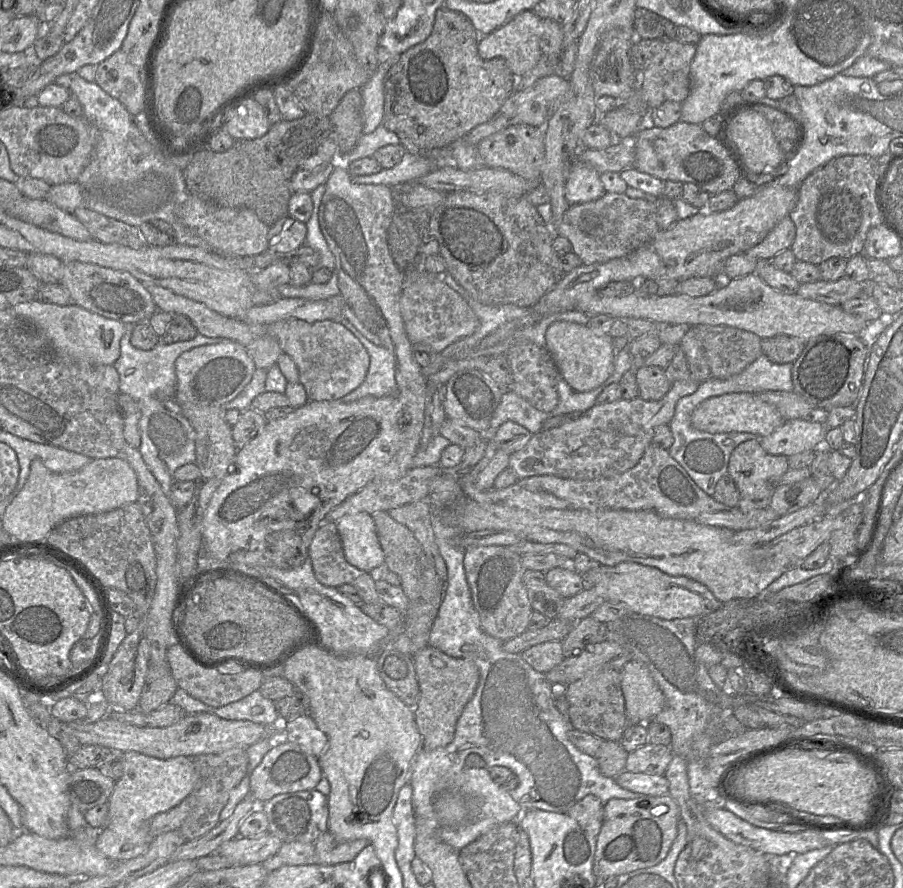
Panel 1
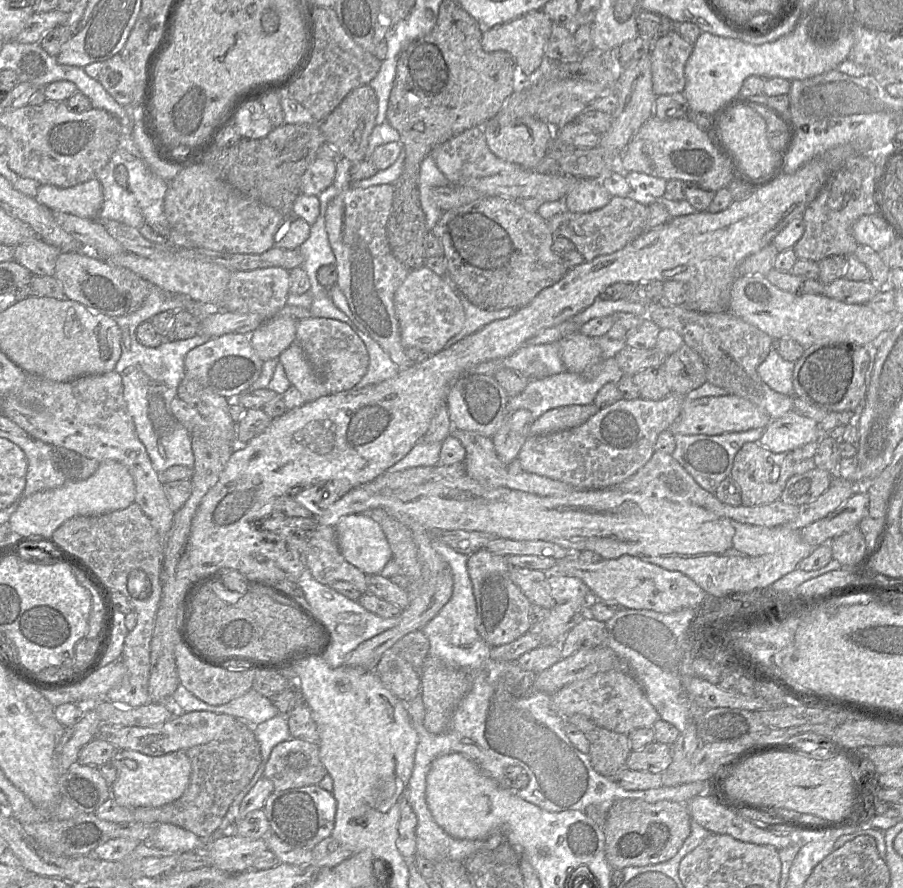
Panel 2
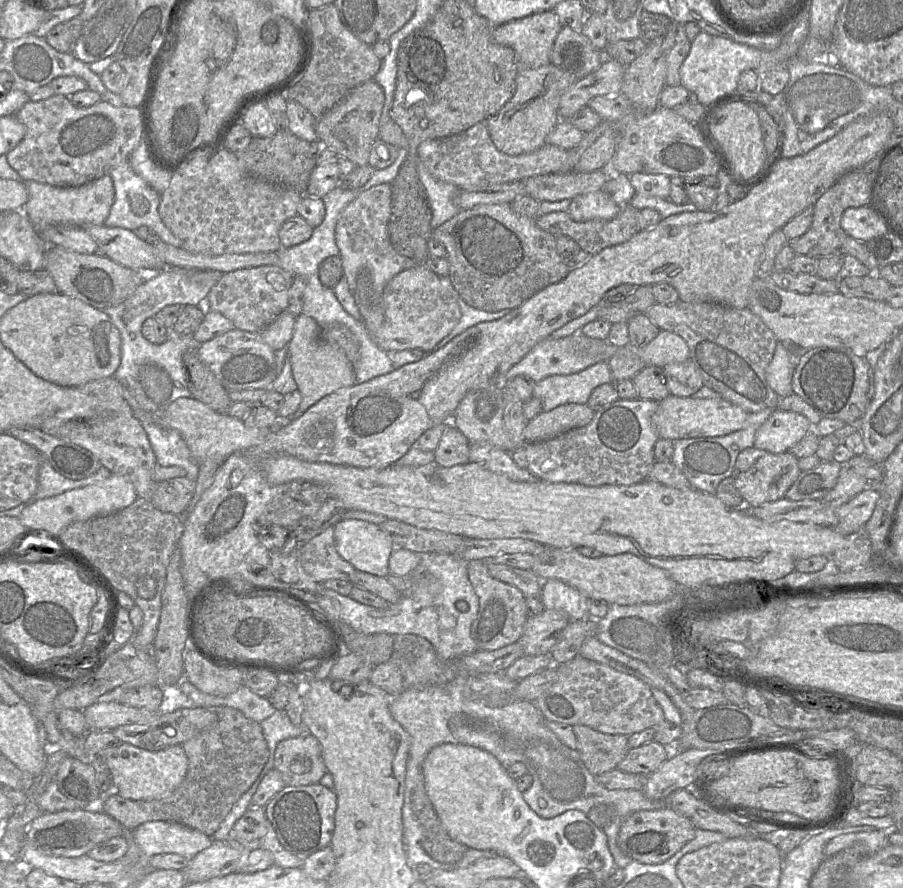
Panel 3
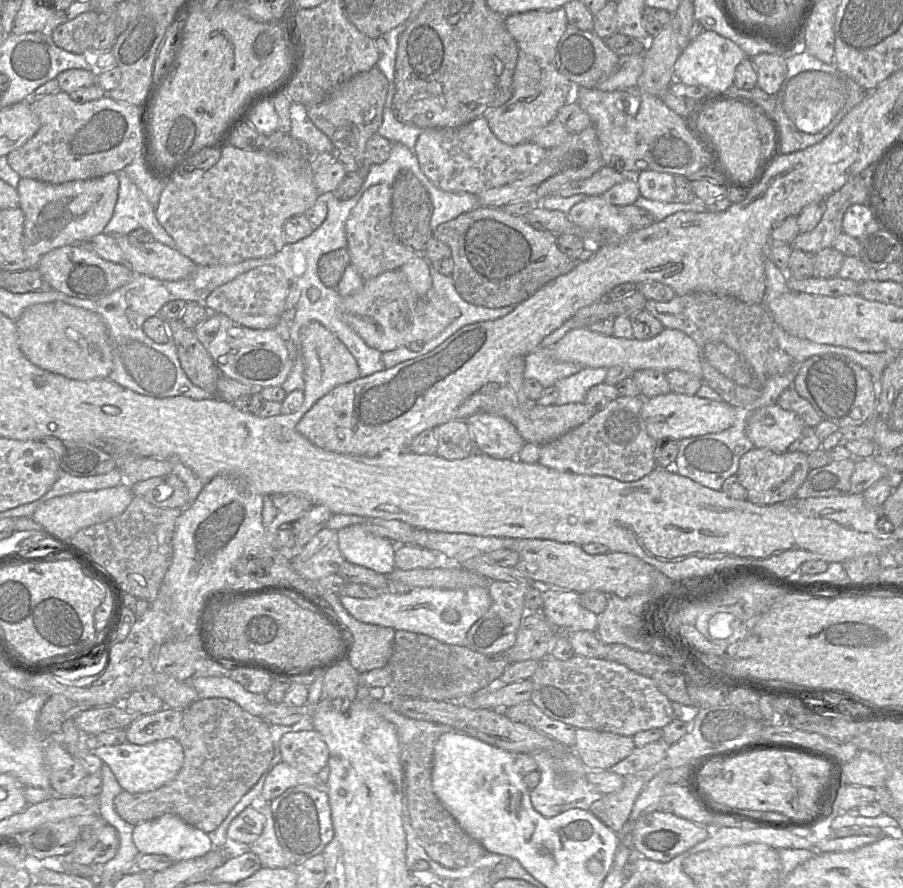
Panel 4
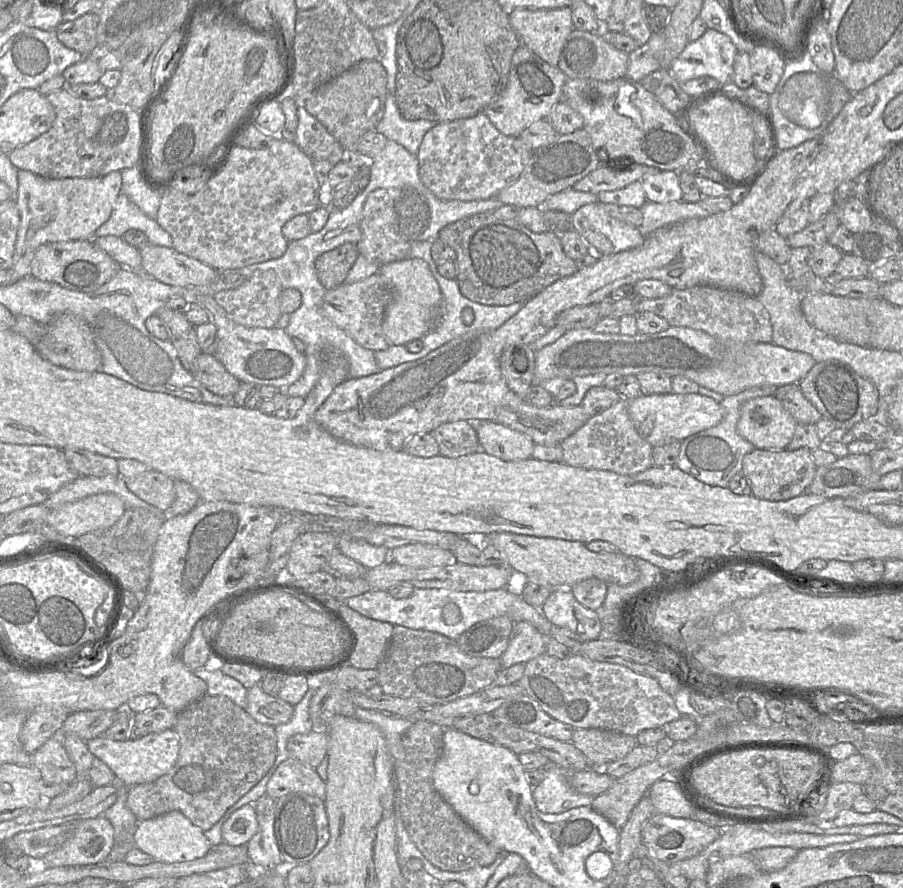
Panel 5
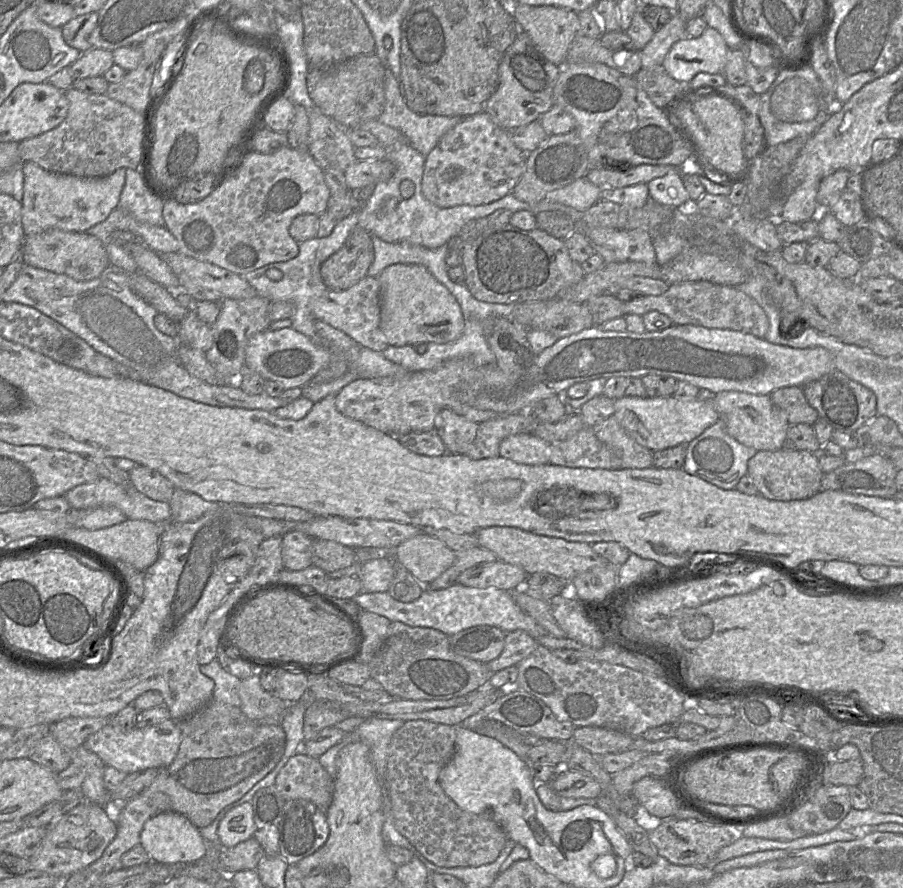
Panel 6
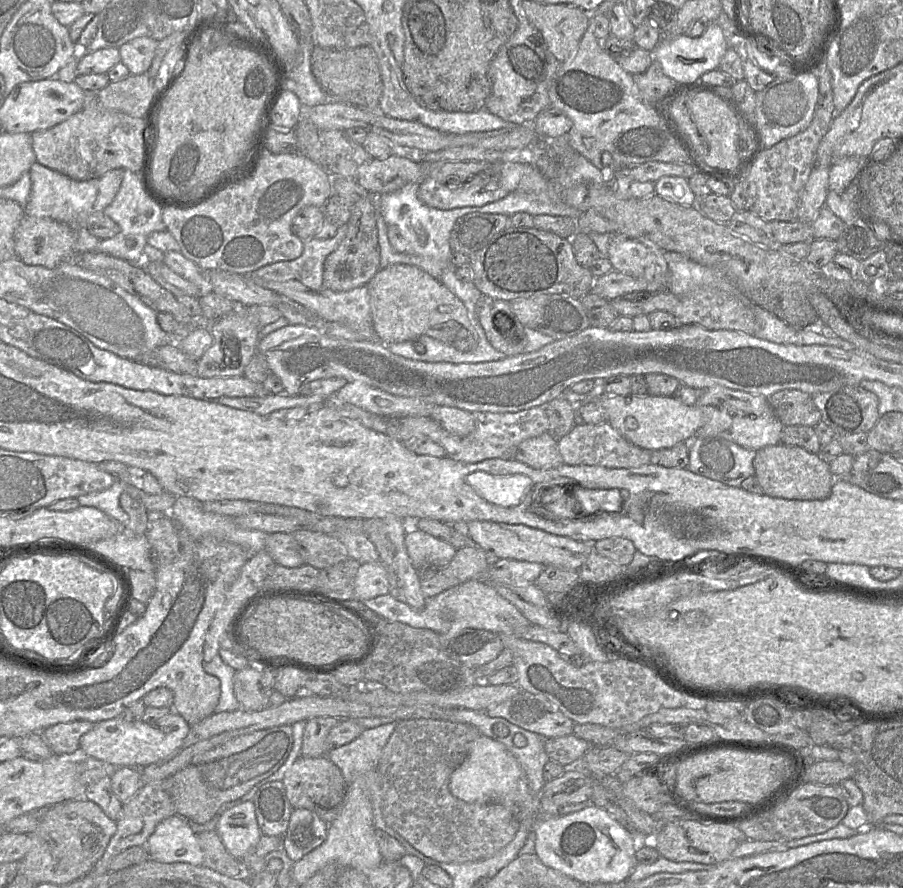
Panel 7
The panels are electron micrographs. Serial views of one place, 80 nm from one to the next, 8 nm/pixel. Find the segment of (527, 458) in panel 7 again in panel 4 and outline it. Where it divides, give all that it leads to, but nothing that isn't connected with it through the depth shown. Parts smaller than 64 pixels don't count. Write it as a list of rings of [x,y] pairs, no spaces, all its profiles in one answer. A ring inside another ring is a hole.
[[[477,413],[466,420],[479,452],[496,459],[516,459],[525,444],[507,419],[489,413]]]

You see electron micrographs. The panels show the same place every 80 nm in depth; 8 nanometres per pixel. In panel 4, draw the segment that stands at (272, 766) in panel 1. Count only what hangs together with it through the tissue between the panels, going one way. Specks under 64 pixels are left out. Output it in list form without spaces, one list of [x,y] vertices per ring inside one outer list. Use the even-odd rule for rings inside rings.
[[[315,731],[286,733],[280,740],[281,762],[317,775],[328,763],[329,751],[321,735]]]

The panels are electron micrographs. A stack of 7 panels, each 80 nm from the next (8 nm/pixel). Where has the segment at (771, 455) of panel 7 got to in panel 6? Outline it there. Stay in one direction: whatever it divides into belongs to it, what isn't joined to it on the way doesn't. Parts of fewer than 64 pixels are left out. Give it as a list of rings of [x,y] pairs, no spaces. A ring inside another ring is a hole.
[[[807,450],[757,451],[747,463],[747,473],[753,480],[758,494],[778,501],[807,499],[821,490],[824,473],[818,464],[818,455]]]

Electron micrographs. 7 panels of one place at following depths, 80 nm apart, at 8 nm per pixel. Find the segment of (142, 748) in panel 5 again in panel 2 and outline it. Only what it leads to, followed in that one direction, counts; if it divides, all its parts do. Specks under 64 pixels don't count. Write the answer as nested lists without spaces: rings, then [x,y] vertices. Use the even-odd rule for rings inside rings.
[[[116,749],[110,760],[116,768],[117,777],[110,788],[110,797],[121,806],[135,807],[160,807],[179,799],[185,792],[191,775],[191,763],[185,751],[179,750],[161,756],[148,756],[128,749]]]

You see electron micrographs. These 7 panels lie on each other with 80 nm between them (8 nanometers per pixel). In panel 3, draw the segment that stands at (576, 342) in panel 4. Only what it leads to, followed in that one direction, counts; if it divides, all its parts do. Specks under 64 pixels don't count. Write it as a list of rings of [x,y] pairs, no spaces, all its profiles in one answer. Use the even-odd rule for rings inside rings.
[[[660,330],[647,345],[638,347],[638,355],[647,366],[664,367],[669,363],[681,363],[689,359],[689,348],[678,334]]]

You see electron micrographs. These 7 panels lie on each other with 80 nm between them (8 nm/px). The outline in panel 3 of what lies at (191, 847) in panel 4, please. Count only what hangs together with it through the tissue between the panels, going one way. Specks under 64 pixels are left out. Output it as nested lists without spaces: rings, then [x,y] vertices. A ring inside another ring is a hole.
[[[171,821],[145,822],[132,831],[132,838],[148,858],[157,854],[192,858],[213,842],[208,835]]]

